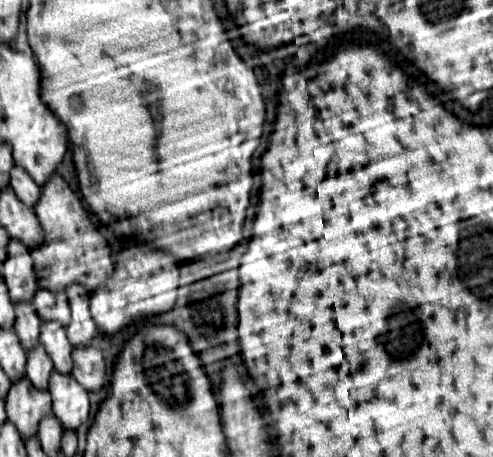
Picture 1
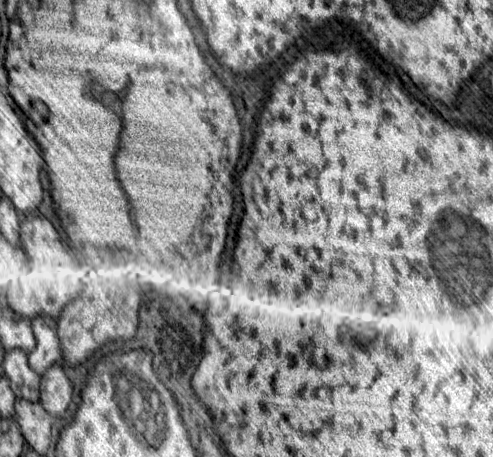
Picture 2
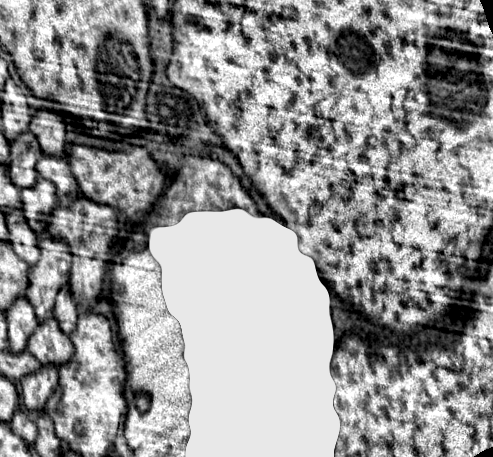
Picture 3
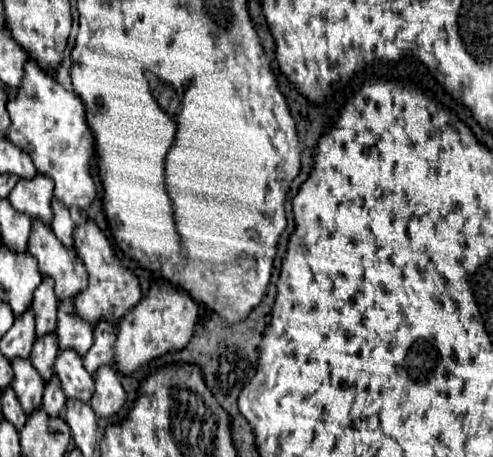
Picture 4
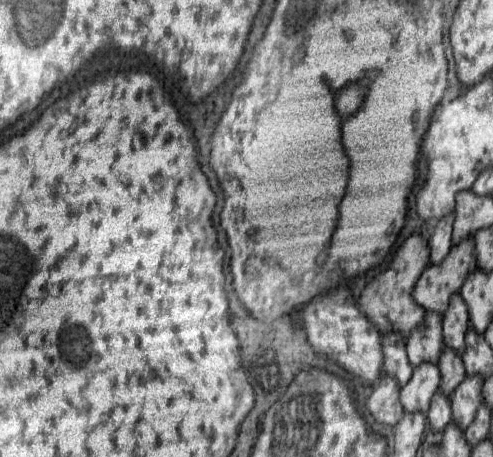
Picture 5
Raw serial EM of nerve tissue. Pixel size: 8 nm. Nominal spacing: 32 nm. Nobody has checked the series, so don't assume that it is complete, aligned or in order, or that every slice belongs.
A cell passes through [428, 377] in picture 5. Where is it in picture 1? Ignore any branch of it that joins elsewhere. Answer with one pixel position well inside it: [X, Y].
[53, 336]

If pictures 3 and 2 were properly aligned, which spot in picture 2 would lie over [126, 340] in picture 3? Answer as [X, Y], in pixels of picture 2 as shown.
[50, 172]

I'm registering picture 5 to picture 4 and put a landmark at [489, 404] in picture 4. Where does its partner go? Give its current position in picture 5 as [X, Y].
[4, 383]

